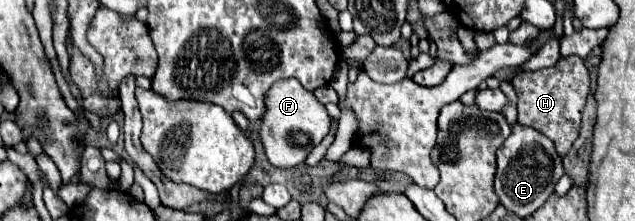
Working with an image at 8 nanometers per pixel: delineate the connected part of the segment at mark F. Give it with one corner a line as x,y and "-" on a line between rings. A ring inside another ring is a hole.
283,79
277,81
269,91
267,91
267,113
263,115
263,123
259,129
259,139
261,145
265,149
267,159
271,161
271,165
275,167
297,167
305,161
305,157
309,155
309,151
321,143
321,139
329,133
331,127
331,119
325,111
325,105
321,105
315,95
311,91
307,91
299,81
295,79
-
295,131
301,131
307,135
309,143
307,147
297,147
291,143
291,137

